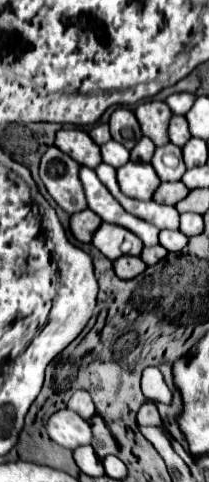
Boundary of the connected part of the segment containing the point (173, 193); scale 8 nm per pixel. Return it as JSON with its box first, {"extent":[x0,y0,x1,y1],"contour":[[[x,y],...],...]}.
{"extent":[153,181,189,205],"contour":[[[175,181],[175,183],[161,183],[153,195],[153,199],[157,203],[163,203],[163,205],[175,205],[177,201],[181,201],[185,195],[189,193],[189,189],[181,183],[181,181]]]}

